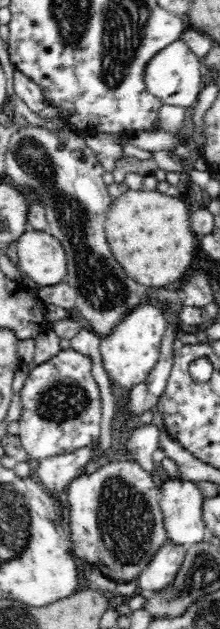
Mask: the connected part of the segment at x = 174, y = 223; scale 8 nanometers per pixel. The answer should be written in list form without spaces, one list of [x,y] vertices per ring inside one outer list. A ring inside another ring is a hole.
[[[128,188],[119,197],[113,199],[106,213],[105,235],[112,254],[126,270],[127,276],[138,282],[140,286],[154,289],[174,286],[186,277],[187,271],[191,269],[192,258],[194,258],[199,239],[190,227],[190,214],[183,199],[162,194],[156,189]]]

